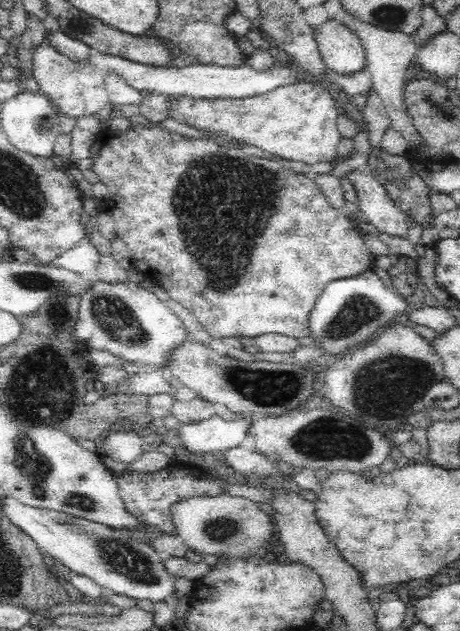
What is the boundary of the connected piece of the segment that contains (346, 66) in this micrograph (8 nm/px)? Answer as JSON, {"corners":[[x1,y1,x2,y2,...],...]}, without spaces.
{"corners":[[337,18,328,19,325,23,316,26,314,29,315,40,321,57,325,61,325,65,329,71,338,73,339,75,354,76,367,68,366,66,366,52,361,44,360,38,352,31,349,30]]}

